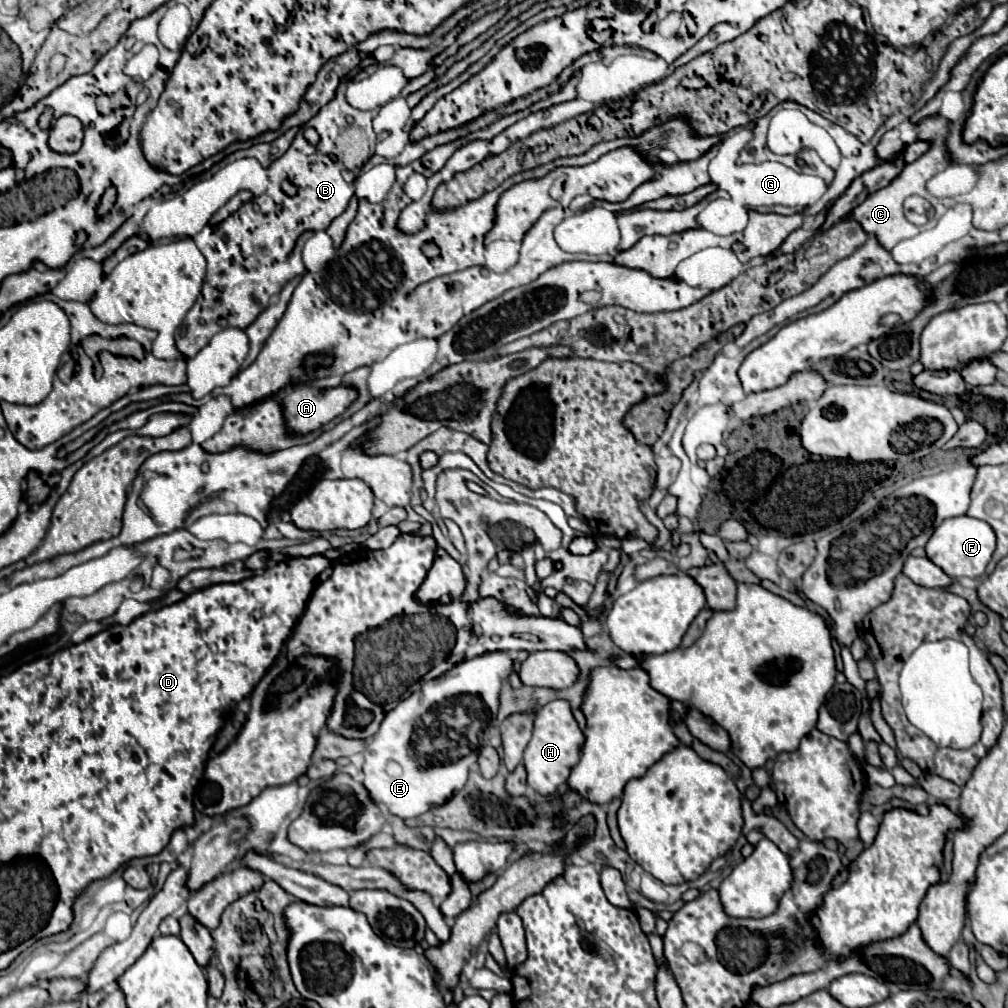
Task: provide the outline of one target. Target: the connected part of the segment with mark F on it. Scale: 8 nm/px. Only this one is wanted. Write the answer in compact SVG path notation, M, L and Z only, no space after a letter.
M962 515L962 517L946 519L940 527L936 527L924 549L926 549L926 557L952 579L960 579L960 577L976 579L984 575L986 565L992 559L992 553L996 549L996 535L988 523Z

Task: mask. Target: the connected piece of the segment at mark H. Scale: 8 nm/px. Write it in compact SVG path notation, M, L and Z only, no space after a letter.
M554 699L552 703L546 703L534 719L532 739L524 751L528 787L532 787L540 795L552 795L560 785L564 785L568 781L572 767L580 759L582 747L584 747L584 733L578 727L578 723L572 715L572 707L568 707L568 701Z

